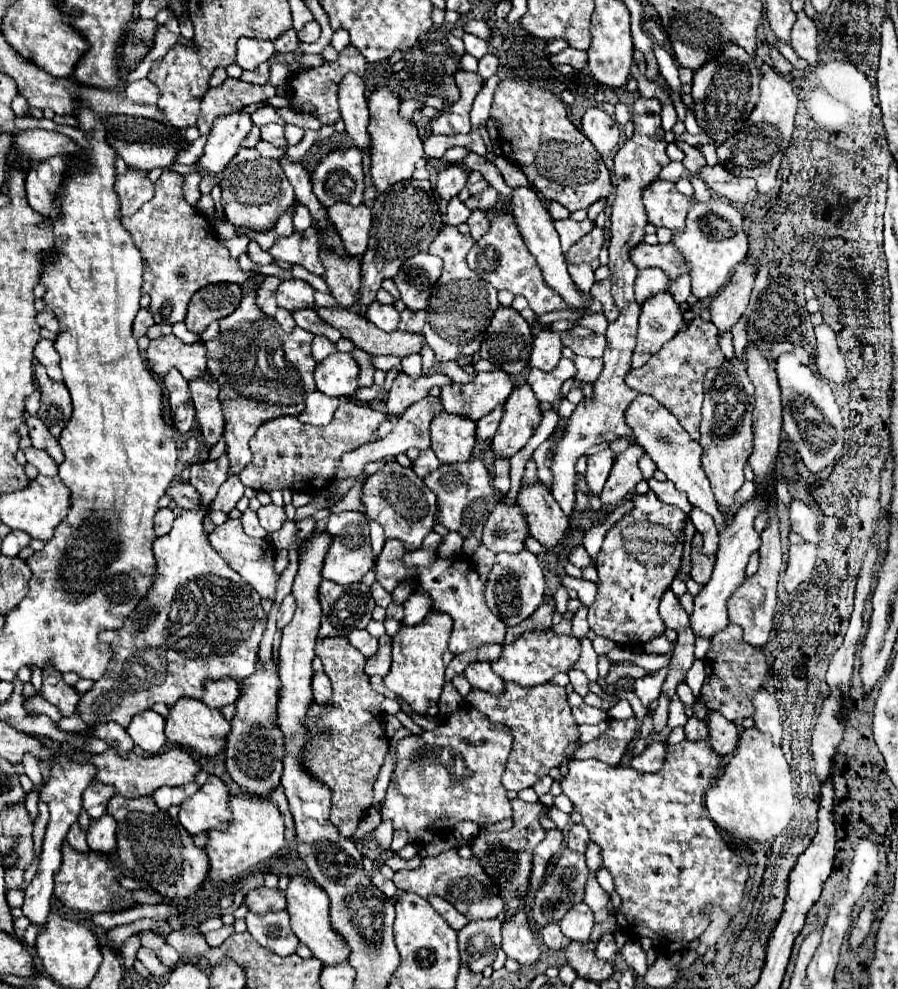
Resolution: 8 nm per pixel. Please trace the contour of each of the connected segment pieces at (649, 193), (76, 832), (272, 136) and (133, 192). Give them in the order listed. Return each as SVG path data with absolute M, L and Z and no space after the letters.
M657 180L643 192L643 204L653 226L663 226L669 230L685 230L685 216L691 202L677 192L673 182Z
M77 822L69 828L67 840L69 840L69 844L75 846L79 852L89 852L89 846L87 846L87 842L85 842L85 832L79 828Z
M265 124L265 126L259 126L259 130L261 130L261 140L271 142L273 146L287 146L281 124Z
M129 168L127 174L117 174L115 192L121 202L121 210L119 210L121 218L135 214L155 194L153 182L147 178L147 172L137 168Z

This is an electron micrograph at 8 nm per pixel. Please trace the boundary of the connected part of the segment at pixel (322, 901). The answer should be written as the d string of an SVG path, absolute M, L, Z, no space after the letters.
M295 874L295 876L289 878L285 898L287 898L287 908L285 910L289 912L289 918L291 918L291 930L295 932L299 942L305 944L313 952L313 956L319 958L323 964L345 962L347 960L347 944L343 944L343 940L339 940L335 936L335 932L331 932L329 900L327 900L327 894L323 892L323 888L319 888L309 878L303 878L303 876Z

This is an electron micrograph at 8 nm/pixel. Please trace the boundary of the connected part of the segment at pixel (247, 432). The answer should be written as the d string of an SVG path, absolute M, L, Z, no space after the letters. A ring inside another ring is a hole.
M257 274L253 278L253 290L247 292L241 300L241 304L237 306L237 310L233 314L229 314L227 318L219 320L219 336L205 342L207 346L207 362L209 362L209 372L211 376L219 382L221 388L221 404L223 404L223 416L225 416L225 442L227 442L227 458L229 458L229 474L239 474L249 462L251 462L251 450L249 450L249 438L257 432L257 428L273 418L279 416L299 416L305 408L305 400L307 394L315 392L315 380L313 380L313 372L315 372L315 360L311 356L311 340L313 334L303 330L303 328L295 328L293 332L283 332L277 324L275 318L267 316L257 304L255 304L255 294L261 286L265 276ZM261 398L281 398L281 404L273 404L273 402L263 402Z

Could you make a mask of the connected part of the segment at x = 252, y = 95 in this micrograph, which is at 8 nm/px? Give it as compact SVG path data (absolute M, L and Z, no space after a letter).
M227 78L221 86L209 88L205 92L203 102L201 102L201 114L197 120L197 130L203 136L207 136L217 116L225 116L231 110L263 102L271 96L275 96L275 88L271 86L271 82L267 82L265 86L253 86L243 80Z

